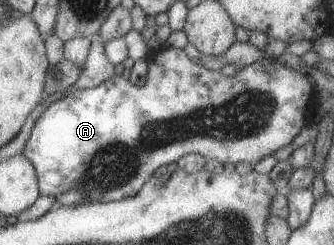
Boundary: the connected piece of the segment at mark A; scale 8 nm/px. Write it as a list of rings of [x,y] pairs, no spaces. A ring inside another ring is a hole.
[[[167,45],[160,46],[157,51],[151,52],[146,62],[148,72],[145,76],[146,82],[142,87],[135,87],[121,76],[114,75],[102,81],[97,87],[72,89],[68,95],[45,107],[44,112],[34,123],[28,141],[24,145],[24,151],[22,151],[24,158],[32,165],[35,171],[39,195],[50,195],[50,197],[54,197],[57,200],[57,205],[66,206],[88,201],[100,201],[100,203],[119,201],[124,197],[136,195],[140,187],[146,183],[146,179],[154,173],[155,169],[158,169],[161,165],[166,166],[167,164],[176,162],[180,157],[188,154],[200,155],[205,160],[216,161],[220,164],[230,163],[235,165],[239,161],[245,161],[253,165],[256,161],[260,161],[260,159],[268,155],[273,155],[282,146],[289,145],[294,137],[299,134],[302,127],[308,125],[308,122],[314,116],[317,92],[313,89],[310,81],[297,71],[292,71],[292,69],[288,69],[288,67],[284,67],[284,65],[280,65],[278,62],[274,63],[274,61],[270,61],[267,58],[257,60],[247,67],[240,68],[240,71],[234,73],[232,77],[226,77],[218,71],[200,67],[200,65],[197,65],[192,59],[188,58],[183,49]]]

